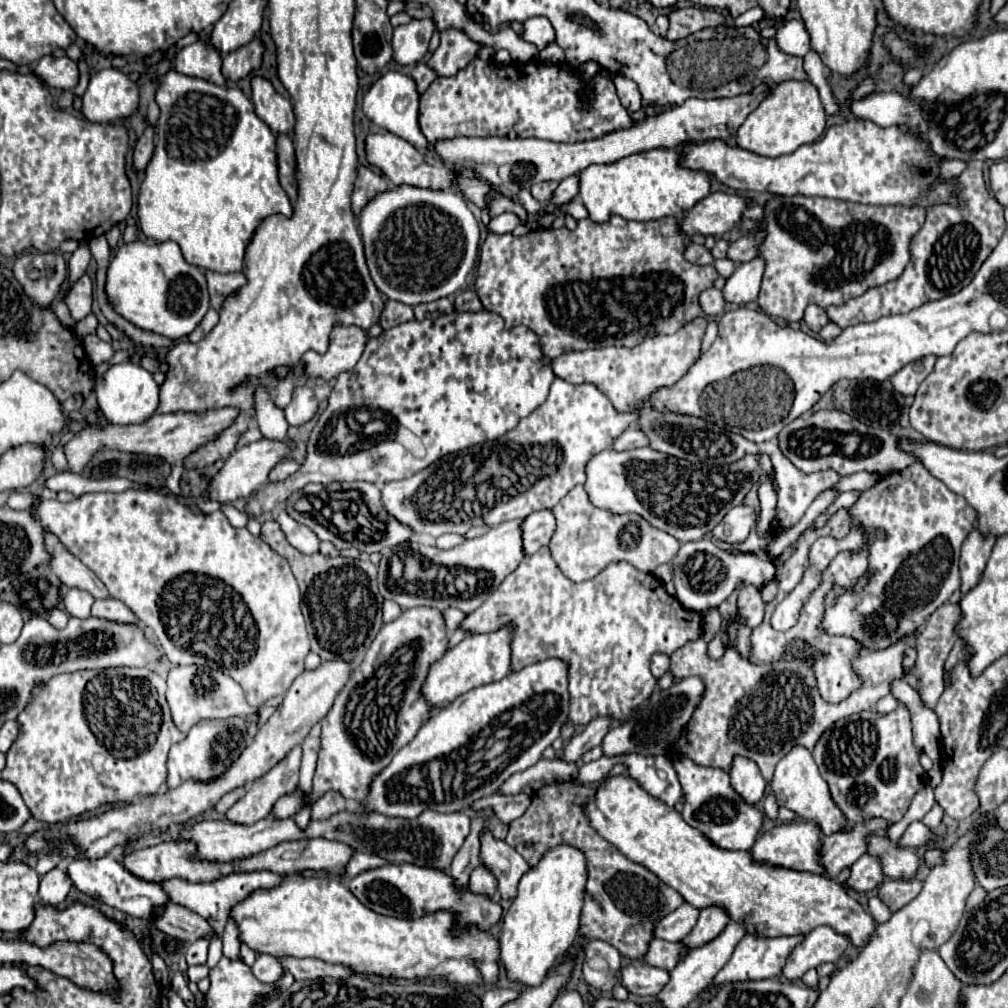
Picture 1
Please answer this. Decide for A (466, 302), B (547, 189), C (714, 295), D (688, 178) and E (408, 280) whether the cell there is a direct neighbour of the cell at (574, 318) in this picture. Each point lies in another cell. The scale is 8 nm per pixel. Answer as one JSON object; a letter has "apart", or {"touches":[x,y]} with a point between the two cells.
{"A":{"touches":[479,299]},"B":"apart","C":{"touches":[698,300]},"D":{"touches":[632,220]},"E":{"touches":[478,251]}}

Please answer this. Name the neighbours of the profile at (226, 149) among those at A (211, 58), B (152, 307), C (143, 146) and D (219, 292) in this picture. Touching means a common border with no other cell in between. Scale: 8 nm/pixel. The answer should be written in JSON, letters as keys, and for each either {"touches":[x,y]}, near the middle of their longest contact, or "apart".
{"A":{"touches":[199,78]},"B":{"touches":[181,252]},"C":{"touches":[152,154]},"D":{"touches":[222,272]}}

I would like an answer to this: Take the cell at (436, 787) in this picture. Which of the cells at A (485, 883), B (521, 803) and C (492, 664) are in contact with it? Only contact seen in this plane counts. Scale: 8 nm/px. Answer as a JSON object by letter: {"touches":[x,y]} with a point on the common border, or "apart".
{"A":"apart","B":{"touches":[483,797]},"C":{"touches":[471,689]}}

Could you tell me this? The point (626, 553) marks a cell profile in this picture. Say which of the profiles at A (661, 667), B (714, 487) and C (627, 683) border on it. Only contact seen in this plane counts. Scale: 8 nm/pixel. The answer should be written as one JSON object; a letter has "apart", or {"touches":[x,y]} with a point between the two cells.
{"A":"apart","B":{"touches":[629,513]},"C":{"touches":[596,574]}}

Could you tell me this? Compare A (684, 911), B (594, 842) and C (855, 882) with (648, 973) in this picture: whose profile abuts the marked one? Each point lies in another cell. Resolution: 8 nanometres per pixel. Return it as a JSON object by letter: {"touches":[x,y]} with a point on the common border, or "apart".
{"A":"apart","B":{"touches":[635,961]},"C":"apart"}

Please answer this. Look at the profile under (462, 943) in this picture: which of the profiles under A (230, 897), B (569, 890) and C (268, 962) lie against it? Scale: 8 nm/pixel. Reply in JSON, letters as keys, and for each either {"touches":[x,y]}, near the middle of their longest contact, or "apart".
{"A":{"touches":[251,892]},"B":{"touches":[498,950]},"C":{"touches":[268,954]}}

